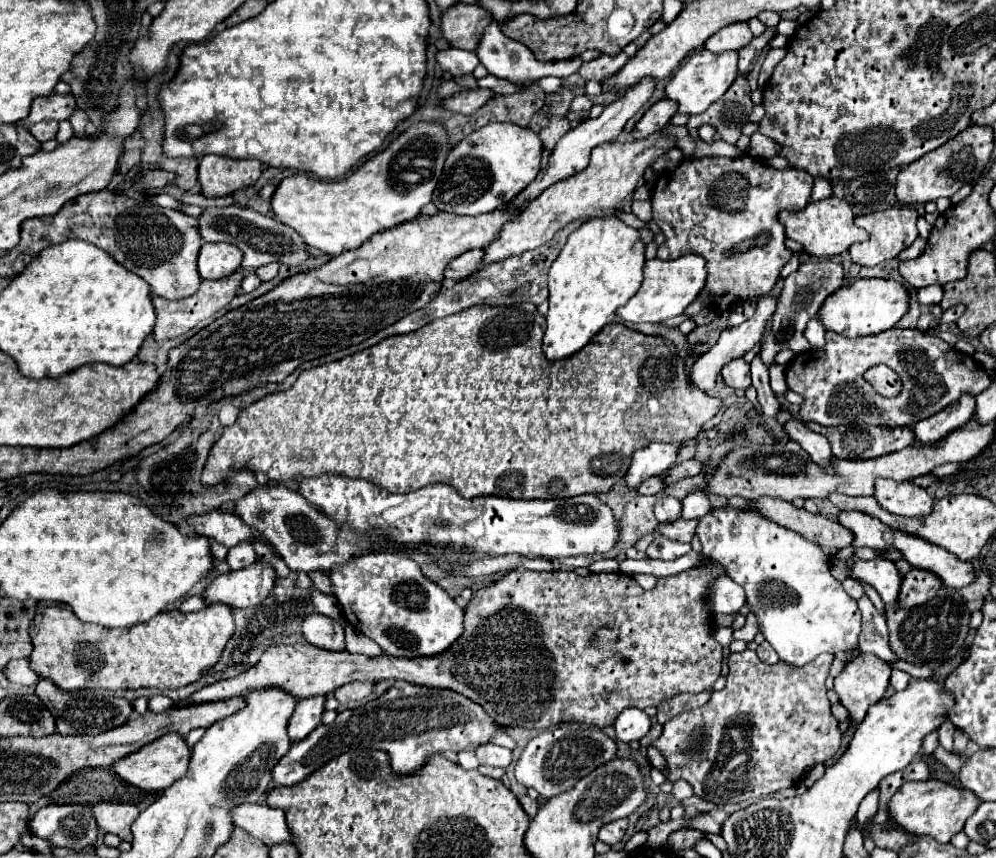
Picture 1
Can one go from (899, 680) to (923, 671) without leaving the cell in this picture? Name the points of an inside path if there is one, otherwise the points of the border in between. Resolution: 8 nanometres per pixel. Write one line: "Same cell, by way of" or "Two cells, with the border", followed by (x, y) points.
Two cells, with the border (893, 669), (900, 669), (901, 671), (905, 671), (905, 673), (908, 673), (911, 677), (913, 677), (913, 679)

